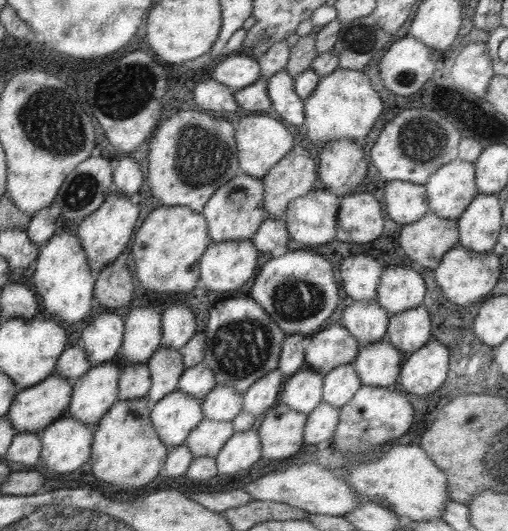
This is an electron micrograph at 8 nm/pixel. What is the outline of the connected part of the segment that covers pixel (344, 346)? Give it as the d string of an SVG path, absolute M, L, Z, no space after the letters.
M341 322L330 324L307 339L305 363L324 376L340 366L352 365L360 348Z

